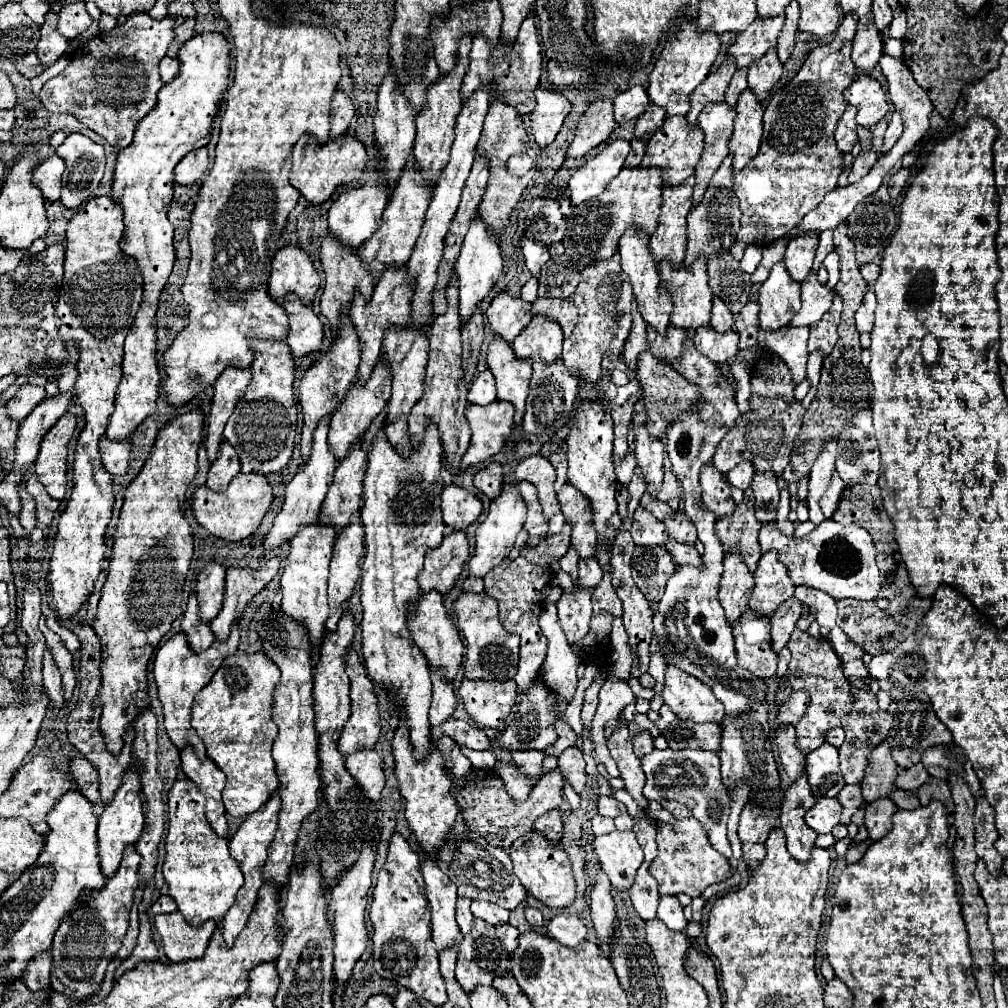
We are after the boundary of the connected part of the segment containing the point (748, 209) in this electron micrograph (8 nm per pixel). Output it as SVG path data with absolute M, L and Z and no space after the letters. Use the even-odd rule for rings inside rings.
M856 13L846 15L828 45L816 47L800 71L772 93L764 111L764 135L758 155L734 177L740 199L742 227L736 241L766 247L796 227L802 217L816 209L824 195L838 185L844 153L836 147L834 131L848 107L844 89L856 81L852 65L852 41L856 35Z

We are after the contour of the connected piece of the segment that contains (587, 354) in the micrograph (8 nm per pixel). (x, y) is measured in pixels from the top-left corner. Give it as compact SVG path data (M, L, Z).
M618 251L608 261L598 261L596 265L584 267L584 271L580 273L580 285L572 295L572 301L580 311L580 321L572 331L572 335L564 339L562 361L570 371L578 373L582 381L598 383L602 355L606 351L620 353L632 327L632 315L630 315L632 283L628 281L628 275L620 267Z

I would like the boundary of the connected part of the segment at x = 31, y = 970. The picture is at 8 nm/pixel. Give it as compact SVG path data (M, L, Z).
M42 953L38 957L34 957L28 963L28 971L24 975L24 983L30 991L42 991L42 989L50 989L50 965L52 965L52 957L50 953Z

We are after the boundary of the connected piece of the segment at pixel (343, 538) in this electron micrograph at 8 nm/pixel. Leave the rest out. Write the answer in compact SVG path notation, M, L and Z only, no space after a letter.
M350 523L334 543L334 555L330 561L328 577L328 603L330 617L326 621L328 631L336 631L336 623L348 609L348 599L360 577L360 559L364 555L364 529L362 523Z

